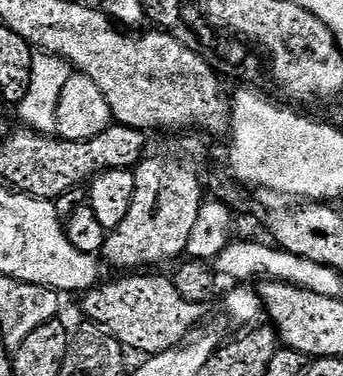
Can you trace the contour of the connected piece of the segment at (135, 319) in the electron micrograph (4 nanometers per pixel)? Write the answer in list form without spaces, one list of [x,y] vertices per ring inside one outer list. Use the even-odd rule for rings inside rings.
[[[140,272],[137,274],[128,274],[107,285],[101,283],[83,295],[82,308],[91,323],[101,326],[102,329],[109,331],[111,335],[125,349],[129,351],[138,350],[144,356],[153,356],[162,354],[164,351],[177,349],[183,345],[190,332],[204,316],[205,305],[200,302],[188,301],[180,292],[176,291],[176,286],[171,277],[156,276],[154,272]]]

